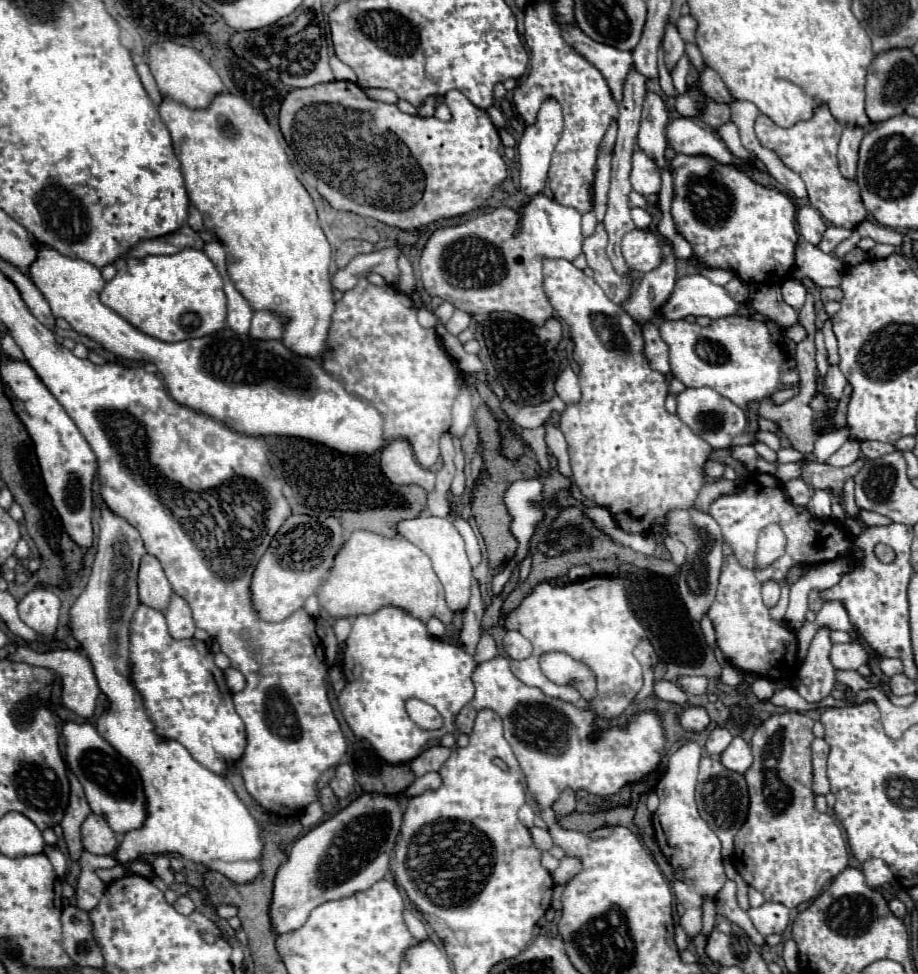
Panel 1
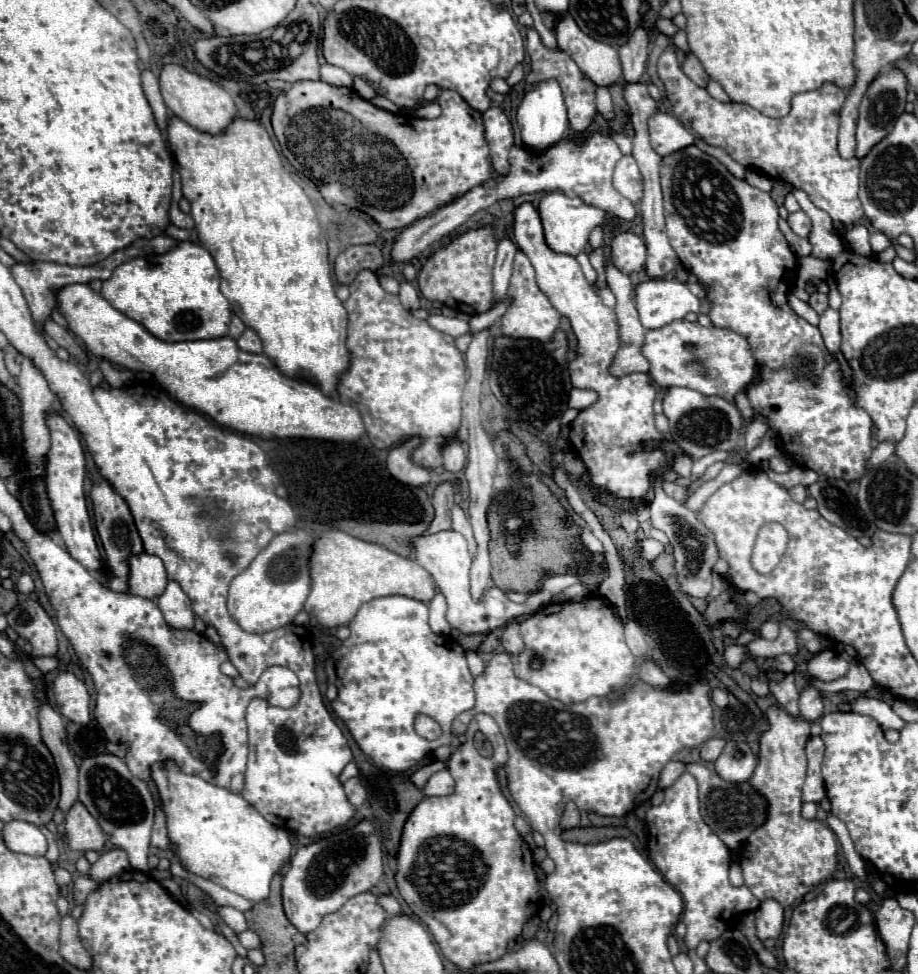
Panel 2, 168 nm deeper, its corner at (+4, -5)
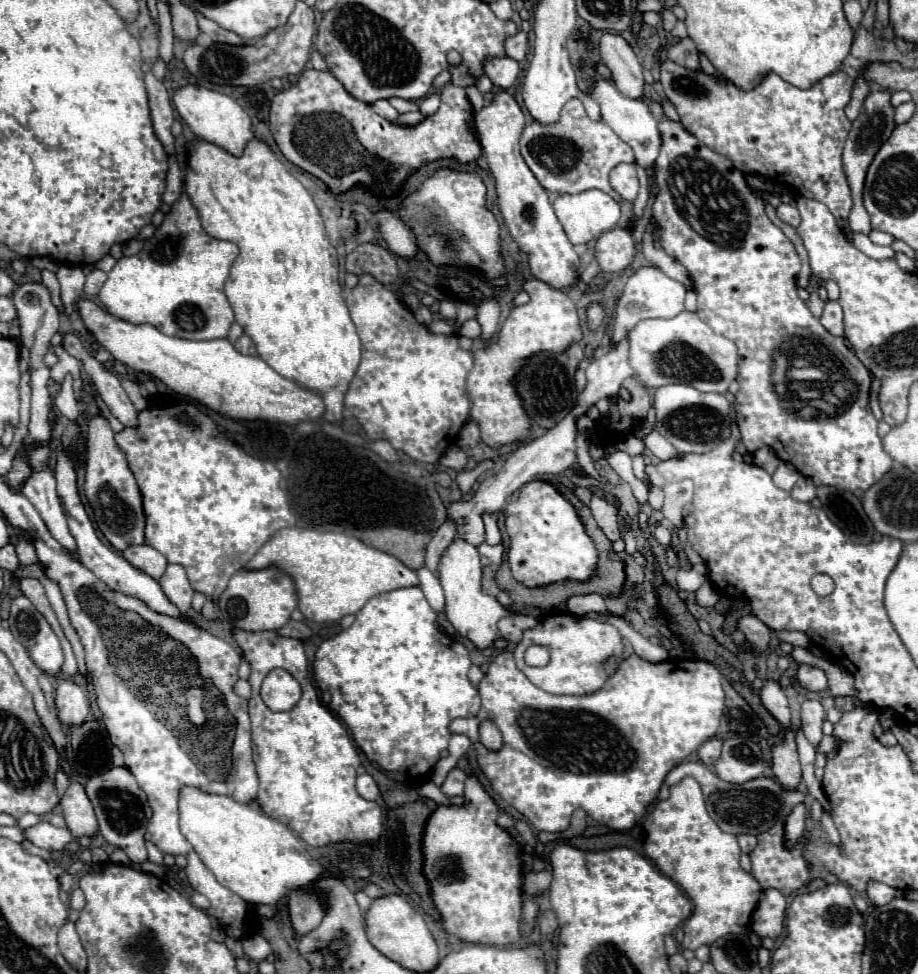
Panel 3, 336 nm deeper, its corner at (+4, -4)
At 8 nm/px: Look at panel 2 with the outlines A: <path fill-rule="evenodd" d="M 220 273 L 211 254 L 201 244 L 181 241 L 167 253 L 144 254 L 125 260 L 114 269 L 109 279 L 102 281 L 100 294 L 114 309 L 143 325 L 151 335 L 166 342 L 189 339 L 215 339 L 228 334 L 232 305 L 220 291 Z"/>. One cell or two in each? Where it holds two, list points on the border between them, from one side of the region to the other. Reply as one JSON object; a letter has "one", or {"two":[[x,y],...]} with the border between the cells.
{"A":"one"}

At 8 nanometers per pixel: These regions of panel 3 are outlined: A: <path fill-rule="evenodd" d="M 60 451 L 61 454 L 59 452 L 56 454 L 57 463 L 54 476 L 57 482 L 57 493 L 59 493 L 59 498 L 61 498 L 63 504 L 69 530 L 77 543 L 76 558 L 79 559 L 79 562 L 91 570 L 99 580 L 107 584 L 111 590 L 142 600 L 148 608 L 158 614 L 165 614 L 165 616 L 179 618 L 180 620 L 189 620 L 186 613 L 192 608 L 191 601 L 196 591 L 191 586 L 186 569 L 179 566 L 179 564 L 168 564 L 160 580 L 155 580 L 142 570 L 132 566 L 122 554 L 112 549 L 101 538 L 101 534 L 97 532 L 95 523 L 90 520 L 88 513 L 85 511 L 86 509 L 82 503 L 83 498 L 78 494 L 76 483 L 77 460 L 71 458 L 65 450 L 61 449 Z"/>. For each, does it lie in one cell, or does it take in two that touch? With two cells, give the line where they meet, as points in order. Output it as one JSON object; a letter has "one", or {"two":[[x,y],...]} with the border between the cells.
{"A":{"two":[[158,580],[164,595],[185,614]]}}

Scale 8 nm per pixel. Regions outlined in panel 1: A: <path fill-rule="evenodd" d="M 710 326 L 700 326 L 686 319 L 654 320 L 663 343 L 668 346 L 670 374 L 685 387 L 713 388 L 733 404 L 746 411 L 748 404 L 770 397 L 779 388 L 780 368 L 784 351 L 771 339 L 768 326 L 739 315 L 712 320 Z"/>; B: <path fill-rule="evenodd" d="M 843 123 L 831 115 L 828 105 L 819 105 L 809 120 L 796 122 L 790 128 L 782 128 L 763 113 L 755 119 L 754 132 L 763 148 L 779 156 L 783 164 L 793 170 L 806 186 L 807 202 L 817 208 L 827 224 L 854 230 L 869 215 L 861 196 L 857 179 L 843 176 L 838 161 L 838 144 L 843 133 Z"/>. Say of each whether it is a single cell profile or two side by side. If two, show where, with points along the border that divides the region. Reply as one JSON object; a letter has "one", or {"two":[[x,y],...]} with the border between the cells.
{"A":"one","B":"one"}

